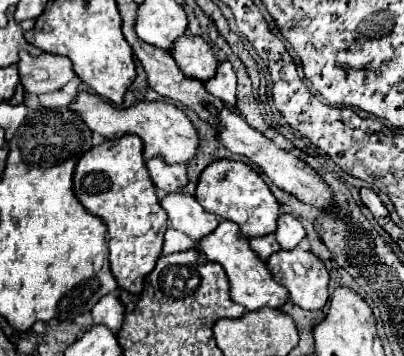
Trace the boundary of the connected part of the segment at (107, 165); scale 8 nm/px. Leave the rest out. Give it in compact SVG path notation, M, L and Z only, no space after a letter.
M128 134L120 140L104 140L92 146L80 158L72 184L80 204L90 214L102 218L108 228L108 260L118 286L130 294L142 292L144 276L156 266L168 228L168 216L160 206L156 188L142 160L142 140Z

